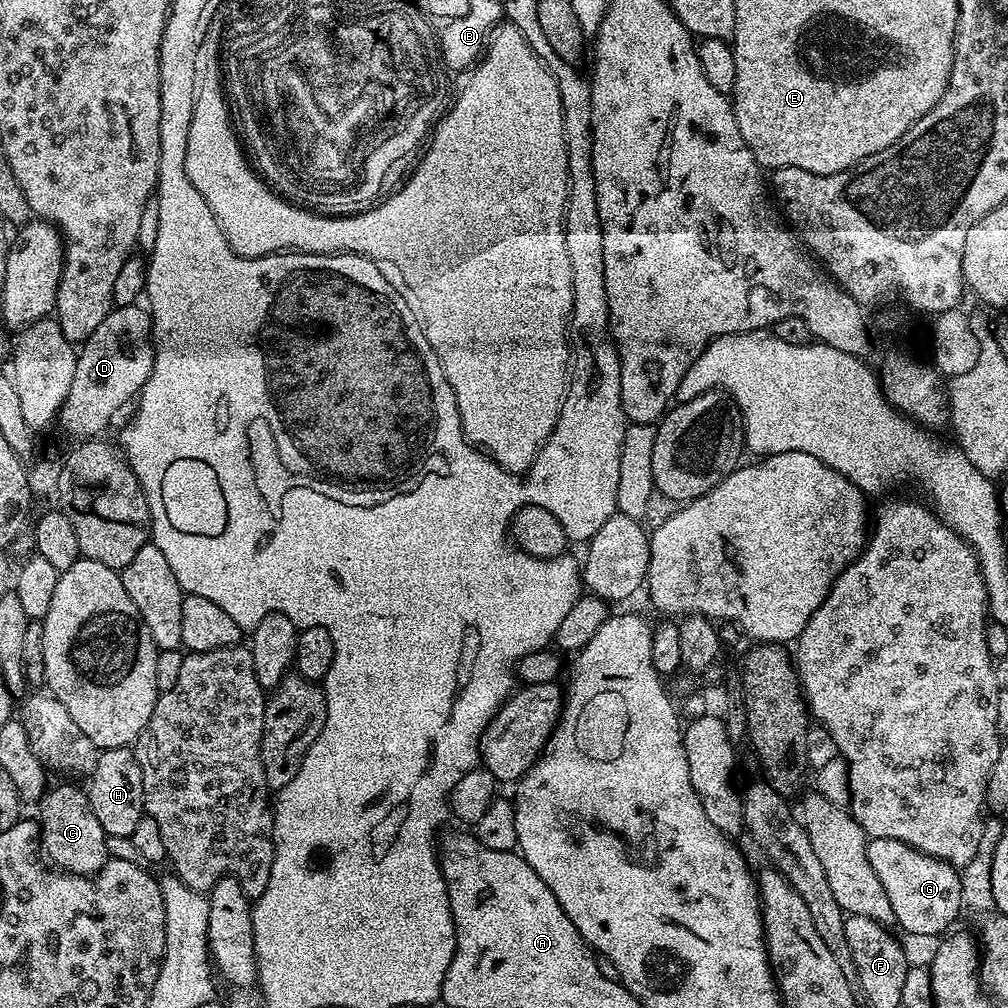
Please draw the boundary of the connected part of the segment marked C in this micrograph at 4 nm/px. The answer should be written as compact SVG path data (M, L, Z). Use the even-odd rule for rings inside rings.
M60 784L57 788L52 786L45 791L38 807L42 852L47 863L59 871L72 872L76 876L97 875L100 867L110 858L110 853L108 837L102 826L98 826L98 818L94 818L87 791L83 787L75 788L72 784Z

